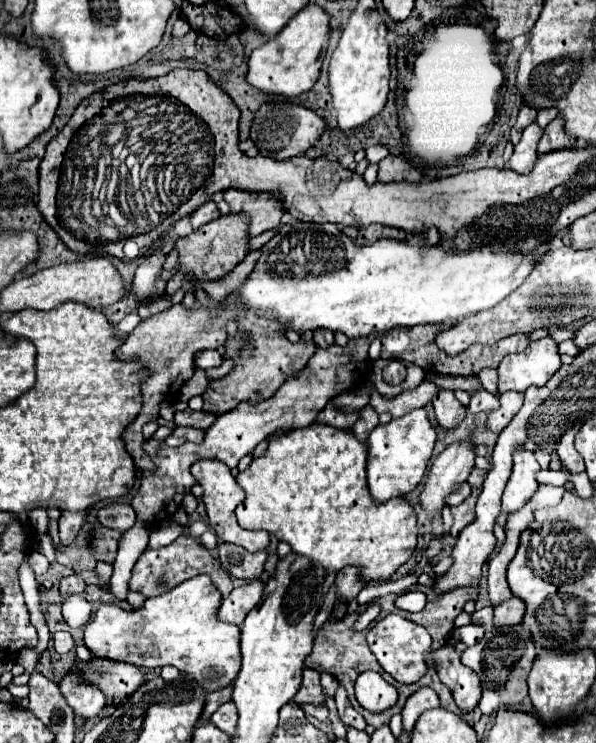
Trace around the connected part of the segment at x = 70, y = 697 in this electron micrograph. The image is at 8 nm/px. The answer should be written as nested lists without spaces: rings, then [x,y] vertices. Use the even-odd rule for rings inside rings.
[[[70,670],[66,674],[66,678],[60,682],[60,690],[62,690],[62,696],[66,698],[68,706],[74,710],[74,714],[82,716],[86,720],[96,718],[102,712],[102,708],[106,706],[104,694],[100,690],[96,690],[94,686],[80,682],[74,670]]]

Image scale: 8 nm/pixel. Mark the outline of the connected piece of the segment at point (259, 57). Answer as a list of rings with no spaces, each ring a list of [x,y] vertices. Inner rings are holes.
[[[308,4],[282,28],[280,34],[276,34],[276,38],[268,40],[264,46],[250,54],[246,82],[260,92],[280,94],[286,98],[308,92],[318,80],[322,68],[322,52],[328,46],[328,34],[330,28],[326,12],[316,4]]]

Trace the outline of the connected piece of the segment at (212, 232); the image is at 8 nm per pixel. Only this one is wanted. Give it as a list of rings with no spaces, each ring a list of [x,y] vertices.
[[[242,214],[220,216],[214,222],[208,222],[194,230],[190,236],[184,236],[176,242],[178,264],[184,274],[192,274],[198,282],[216,280],[234,270],[248,252],[248,218]]]

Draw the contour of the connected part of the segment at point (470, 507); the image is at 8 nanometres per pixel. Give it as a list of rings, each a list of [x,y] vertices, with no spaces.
[[[472,488],[472,494],[458,506],[452,506],[450,512],[454,516],[454,522],[452,522],[452,528],[450,528],[450,536],[456,538],[460,534],[460,530],[470,524],[470,520],[474,520],[474,504],[476,504],[476,498],[480,494],[480,488]]]

